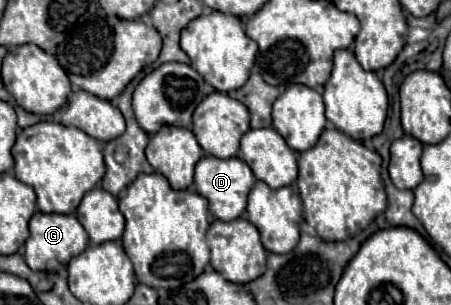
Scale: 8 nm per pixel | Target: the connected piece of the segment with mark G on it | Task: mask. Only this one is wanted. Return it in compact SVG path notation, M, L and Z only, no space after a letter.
M35 212L29 220L29 238L25 242L25 262L31 270L49 272L49 270L65 270L69 260L81 254L89 244L89 236L85 228L73 214L43 214Z

